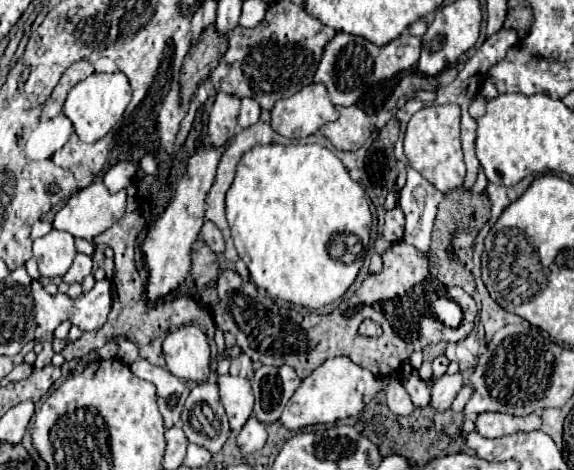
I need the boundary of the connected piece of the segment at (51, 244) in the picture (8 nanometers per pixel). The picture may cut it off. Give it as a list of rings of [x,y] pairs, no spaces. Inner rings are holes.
[[[52,229],[48,235],[34,239],[34,257],[38,259],[42,277],[62,277],[76,257],[74,237],[66,231]]]

